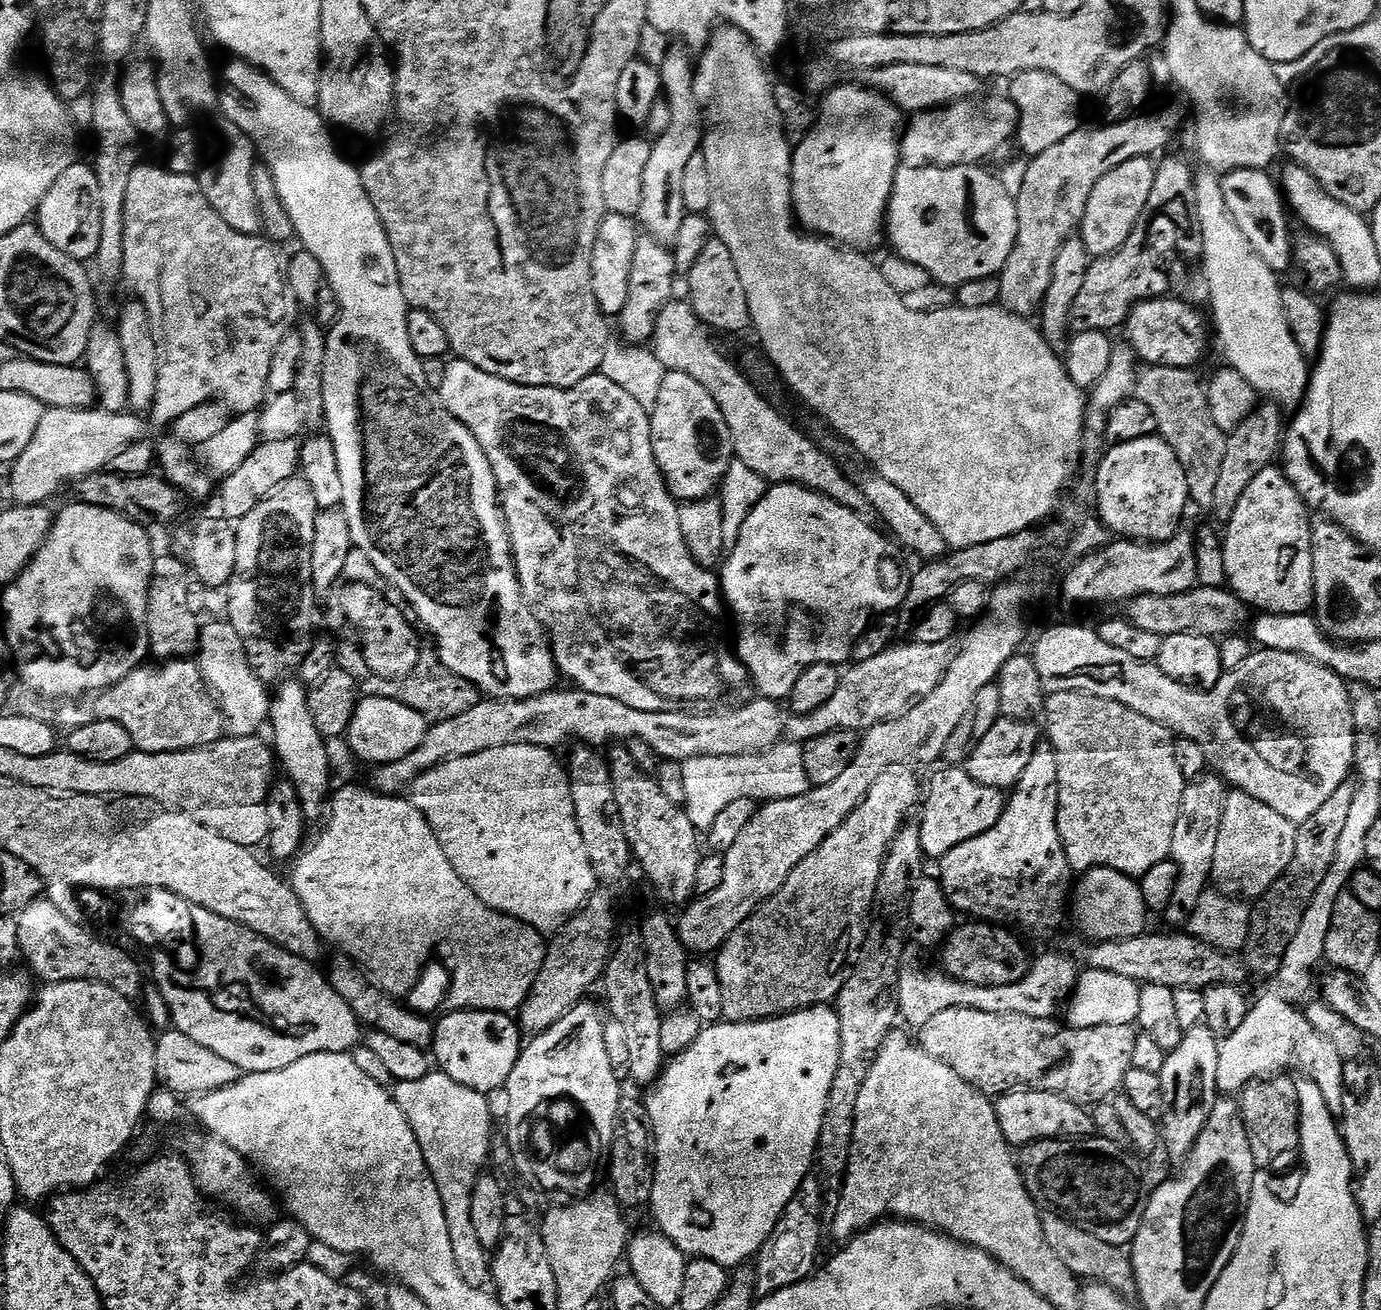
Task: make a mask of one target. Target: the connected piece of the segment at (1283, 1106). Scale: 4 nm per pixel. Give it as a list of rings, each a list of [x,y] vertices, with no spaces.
[[[1279,1076],[1279,1077],[1271,1077],[1266,1080],[1255,1080],[1250,1083],[1243,1089],[1238,1096],[1238,1103],[1240,1106],[1240,1117],[1244,1123],[1244,1129],[1247,1131],[1247,1138],[1250,1141],[1250,1152],[1251,1158],[1254,1160],[1254,1164],[1259,1171],[1267,1171],[1271,1169],[1272,1164],[1276,1163],[1278,1159],[1282,1156],[1286,1155],[1290,1150],[1292,1152],[1297,1151],[1299,1149],[1300,1144],[1300,1136],[1299,1136],[1299,1118],[1300,1118],[1300,1107],[1298,1106],[1298,1090],[1295,1081],[1288,1076]]]

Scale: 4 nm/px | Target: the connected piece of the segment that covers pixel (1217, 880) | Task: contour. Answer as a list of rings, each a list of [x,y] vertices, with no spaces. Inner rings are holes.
[[[1239,790],[1229,791],[1222,810],[1222,826],[1218,830],[1218,846],[1214,849],[1212,880],[1224,895],[1241,902],[1255,902],[1274,887],[1294,858],[1297,825],[1282,814],[1270,810],[1266,802],[1250,798]]]

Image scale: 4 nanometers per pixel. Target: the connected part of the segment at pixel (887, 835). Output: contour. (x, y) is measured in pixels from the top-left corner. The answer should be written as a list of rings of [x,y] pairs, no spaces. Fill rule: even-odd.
[[[893,766],[886,769],[877,780],[872,781],[868,793],[858,802],[858,806],[849,814],[846,822],[842,822],[842,826],[838,830],[834,830],[834,834],[830,834],[830,838],[826,838],[826,842],[822,842],[822,846],[818,846],[818,850],[814,850],[814,854],[810,854],[802,862],[798,862],[798,866],[794,866],[790,878],[786,878],[782,890],[778,890],[765,904],[760,905],[754,914],[750,914],[750,918],[746,918],[746,922],[742,922],[742,926],[738,926],[738,930],[734,930],[734,934],[730,934],[730,938],[720,948],[719,952],[715,953],[718,982],[722,982],[722,1010],[724,1011],[725,1021],[733,1024],[745,1024],[755,1020],[772,1020],[776,1016],[784,1016],[788,1012],[797,1012],[800,1008],[824,1006],[835,1001],[836,995],[840,993],[846,982],[850,965],[859,956],[860,947],[864,944],[864,933],[870,923],[872,903],[876,897],[878,878],[884,869],[884,859],[888,853],[888,847],[892,845],[894,838],[911,817],[908,815],[911,814],[912,807],[915,804],[917,807],[921,803],[922,784],[916,781],[916,776],[912,772],[915,771],[908,766]]]

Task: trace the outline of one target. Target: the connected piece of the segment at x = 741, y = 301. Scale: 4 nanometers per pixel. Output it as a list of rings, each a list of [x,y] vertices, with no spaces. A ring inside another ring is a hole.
[[[709,238],[694,270],[686,273],[688,280],[687,299],[696,312],[696,316],[709,329],[720,332],[740,332],[751,325],[750,306],[746,306],[746,290],[742,290],[742,281],[738,279],[738,269],[734,266],[734,257],[726,247],[726,242]]]

